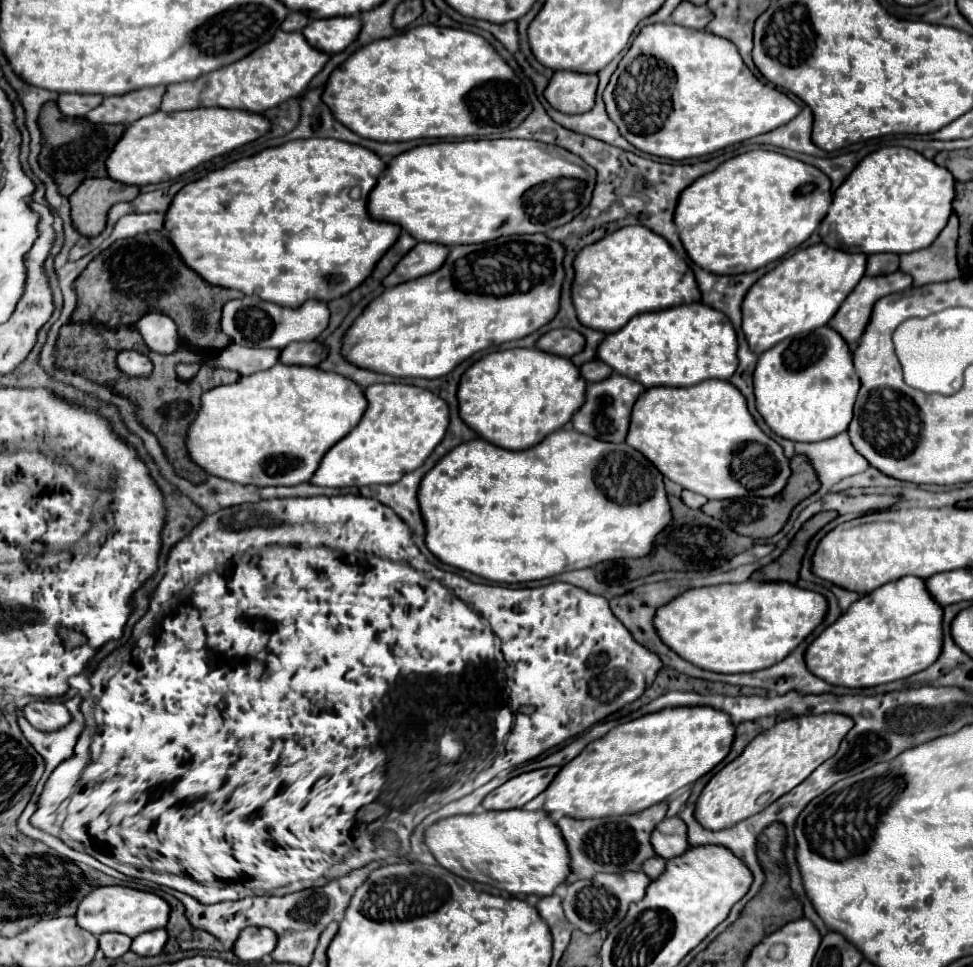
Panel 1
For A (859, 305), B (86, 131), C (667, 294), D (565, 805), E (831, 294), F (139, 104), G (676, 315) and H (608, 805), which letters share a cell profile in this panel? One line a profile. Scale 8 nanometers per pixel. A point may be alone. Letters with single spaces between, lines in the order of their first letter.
A
B
C
D H
E
F
G

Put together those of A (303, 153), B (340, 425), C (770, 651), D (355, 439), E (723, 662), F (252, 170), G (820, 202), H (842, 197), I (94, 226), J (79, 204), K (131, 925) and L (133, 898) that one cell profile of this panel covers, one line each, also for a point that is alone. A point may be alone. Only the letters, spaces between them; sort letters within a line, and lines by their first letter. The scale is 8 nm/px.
A F
B
C E
D
G
H
I J
K L

